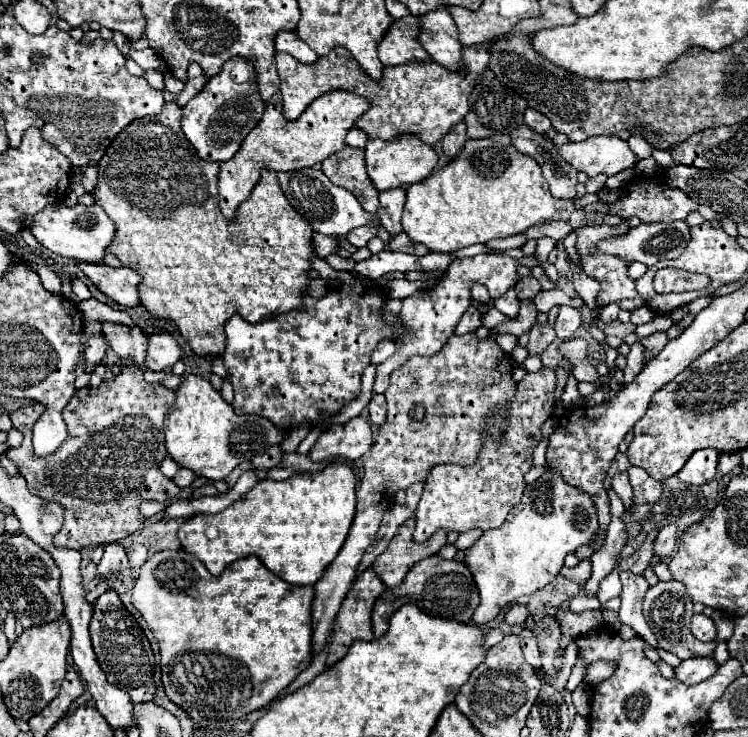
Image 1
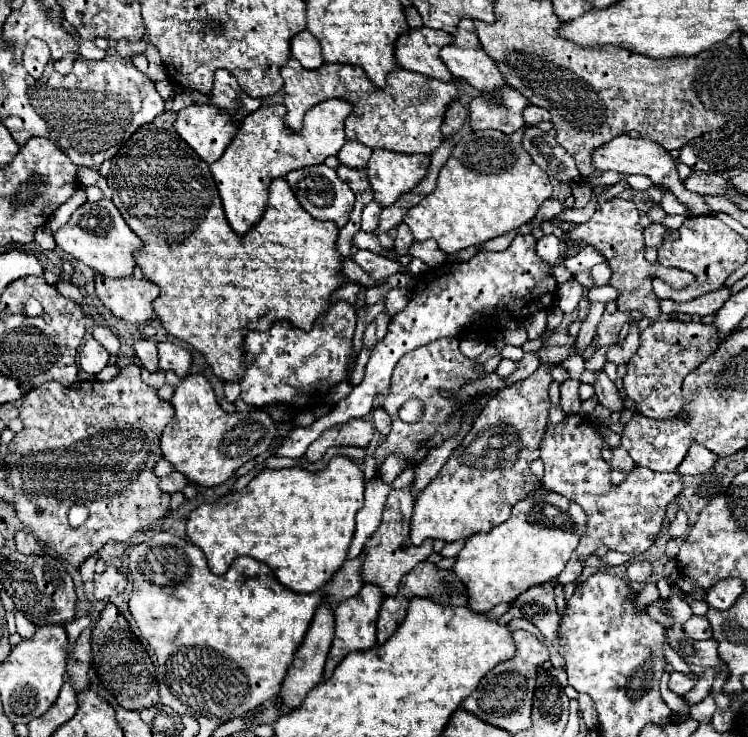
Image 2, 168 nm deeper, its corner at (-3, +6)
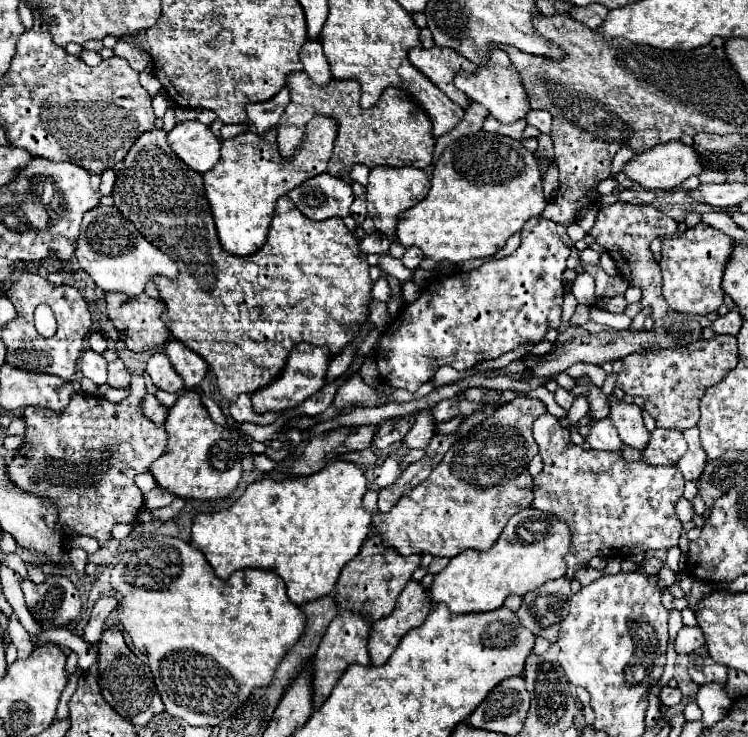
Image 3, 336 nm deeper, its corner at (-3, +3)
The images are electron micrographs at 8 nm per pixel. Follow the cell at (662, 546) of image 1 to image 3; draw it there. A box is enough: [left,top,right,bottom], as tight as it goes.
[676,497,694,523]

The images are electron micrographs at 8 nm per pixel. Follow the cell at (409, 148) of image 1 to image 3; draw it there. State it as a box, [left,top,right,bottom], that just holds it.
[366,165,430,239]

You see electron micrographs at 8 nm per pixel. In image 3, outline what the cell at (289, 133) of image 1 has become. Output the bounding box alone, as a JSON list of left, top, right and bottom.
[204,115,338,255]

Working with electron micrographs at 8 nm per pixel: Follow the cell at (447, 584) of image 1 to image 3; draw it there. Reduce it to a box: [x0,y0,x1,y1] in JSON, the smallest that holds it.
[368,579,432,665]

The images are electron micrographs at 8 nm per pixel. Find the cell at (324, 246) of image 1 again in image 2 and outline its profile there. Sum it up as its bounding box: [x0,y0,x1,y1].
[354,230,384,254]

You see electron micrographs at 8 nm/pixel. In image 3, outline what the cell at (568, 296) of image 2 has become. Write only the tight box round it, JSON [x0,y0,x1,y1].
[572,273,596,305]

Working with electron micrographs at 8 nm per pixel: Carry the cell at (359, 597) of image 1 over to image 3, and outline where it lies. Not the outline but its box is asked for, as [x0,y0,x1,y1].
[314,611,372,707]

